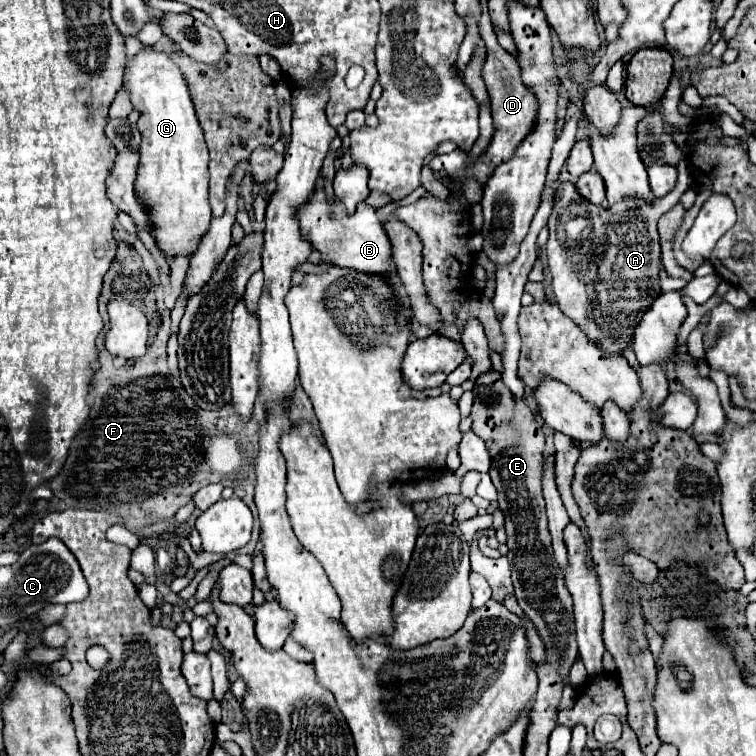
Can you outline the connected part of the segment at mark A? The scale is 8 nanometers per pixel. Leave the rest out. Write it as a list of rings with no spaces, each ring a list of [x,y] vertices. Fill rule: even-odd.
[[[682,159],[678,163],[678,185],[670,195],[654,203],[642,199],[620,201],[612,209],[586,203],[570,183],[558,181],[558,197],[548,221],[550,239],[546,243],[556,305],[560,305],[562,313],[580,325],[592,341],[598,341],[606,353],[622,353],[626,345],[632,347],[632,331],[634,325],[638,325],[638,317],[642,317],[648,305],[660,295],[660,239],[656,223],[660,215],[680,201],[692,179],[692,167],[688,159]],[[562,187],[566,187],[566,197],[562,197]],[[566,205],[576,205],[574,223],[558,221],[562,213],[568,215]]]

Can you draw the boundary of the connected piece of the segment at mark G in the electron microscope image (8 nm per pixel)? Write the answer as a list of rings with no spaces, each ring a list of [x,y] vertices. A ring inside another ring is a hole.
[[[142,47],[126,65],[126,85],[130,85],[134,109],[140,111],[138,129],[142,143],[138,147],[138,201],[146,213],[150,213],[156,245],[166,259],[178,255],[192,257],[210,229],[212,209],[208,203],[208,149],[190,101],[186,79],[182,79],[180,69],[166,53]]]

